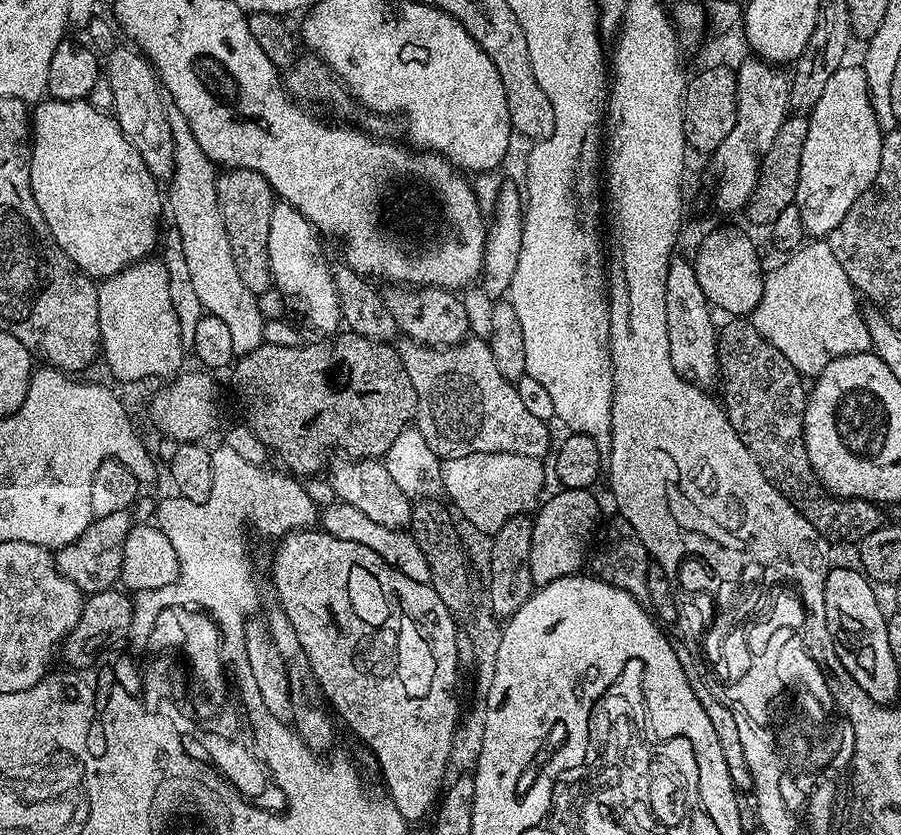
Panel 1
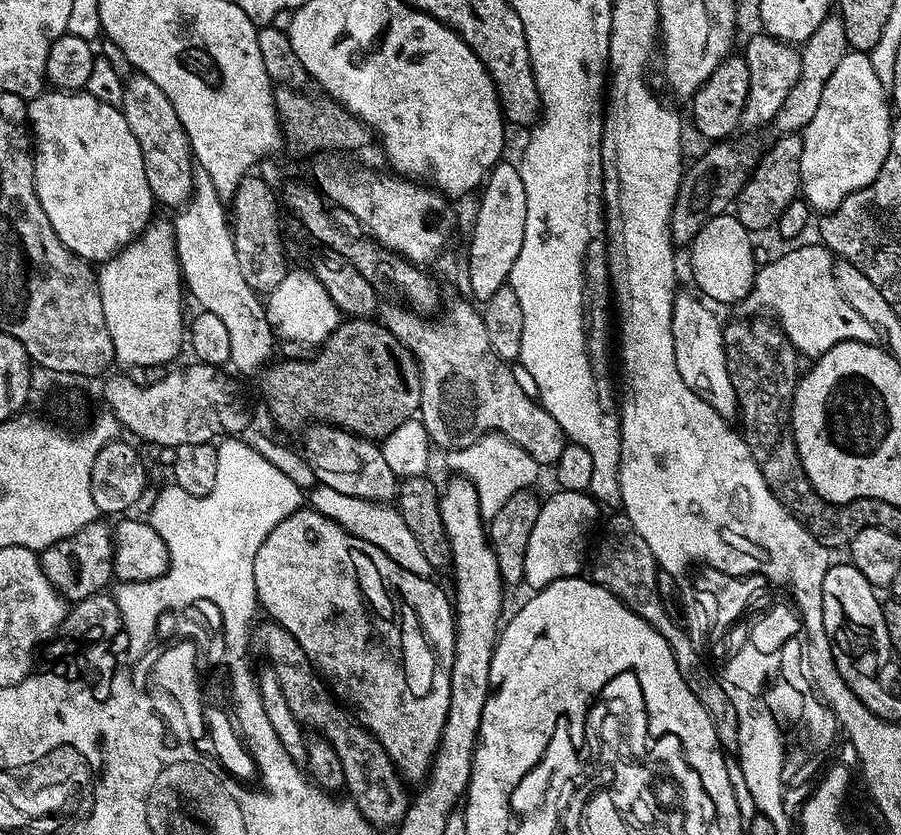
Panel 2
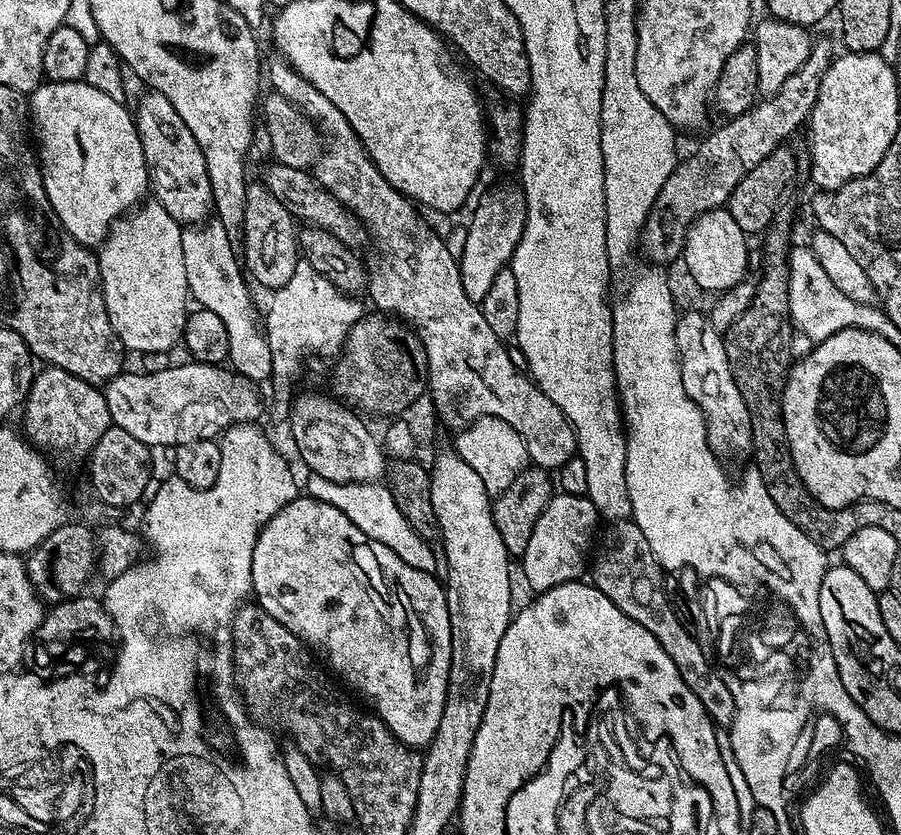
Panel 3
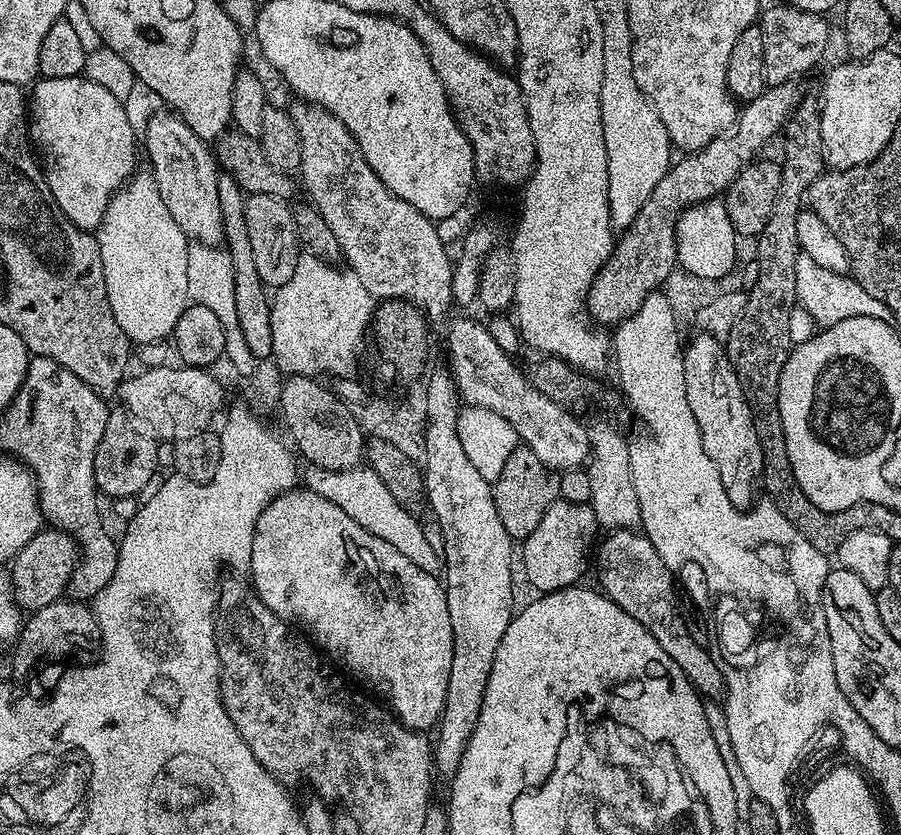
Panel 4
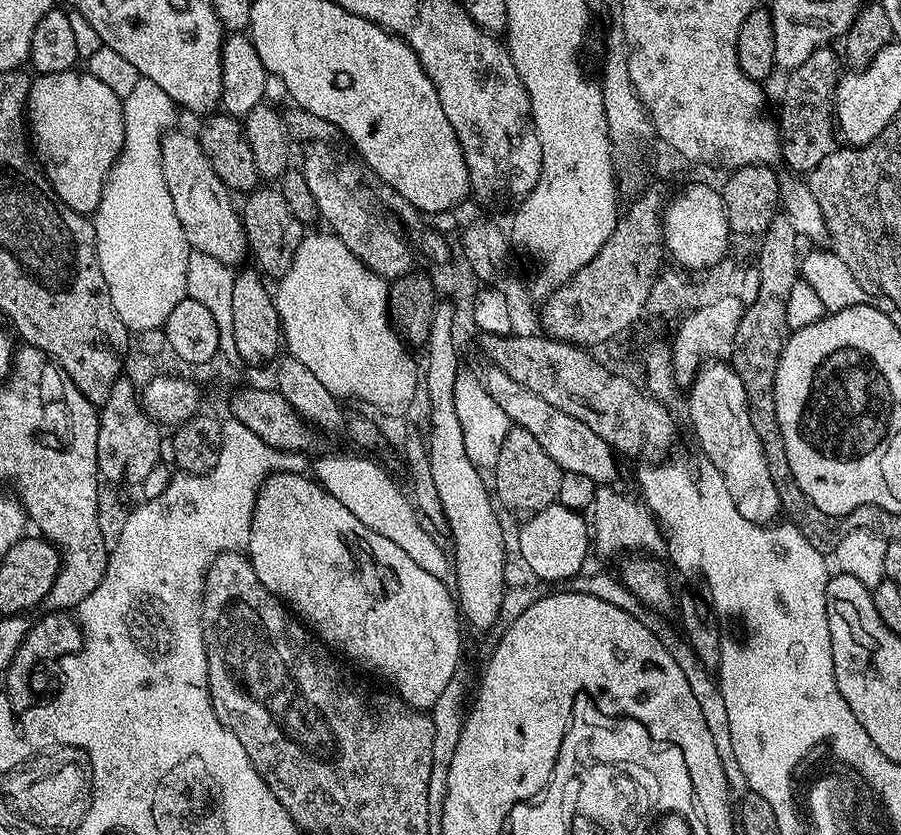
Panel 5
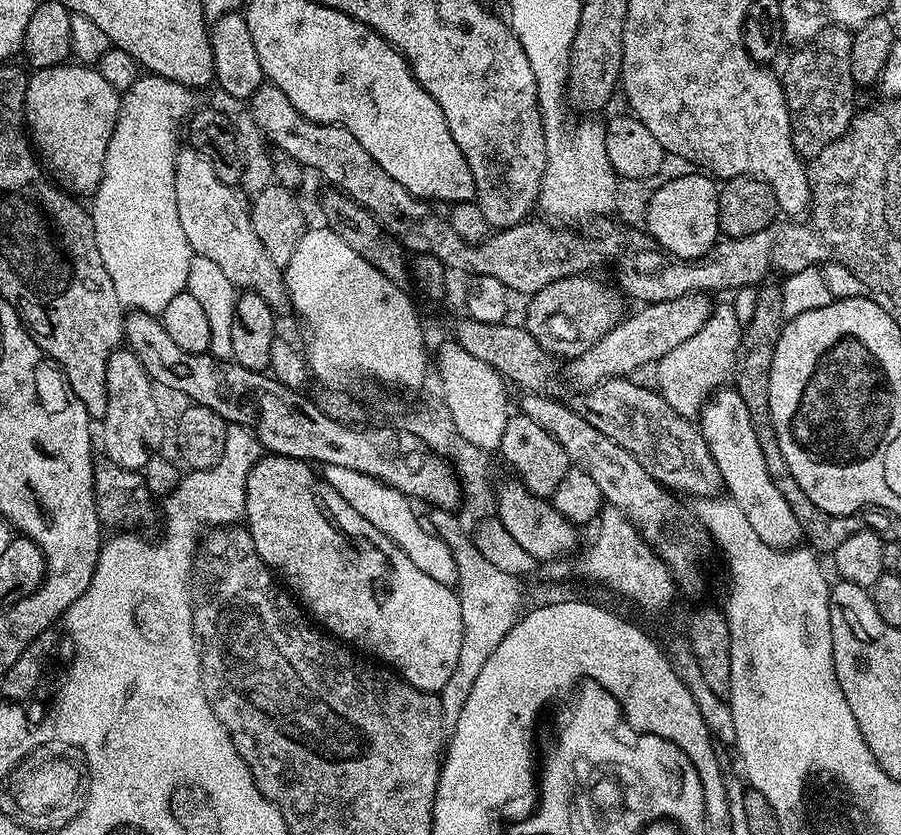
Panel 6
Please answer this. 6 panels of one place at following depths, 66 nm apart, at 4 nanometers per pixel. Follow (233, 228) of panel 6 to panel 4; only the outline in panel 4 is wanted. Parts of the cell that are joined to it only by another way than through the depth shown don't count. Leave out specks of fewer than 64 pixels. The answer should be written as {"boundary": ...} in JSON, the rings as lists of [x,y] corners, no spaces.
{"boundary":[[[161,110],[150,118],[150,122],[142,130],[142,148],[148,151],[148,160],[152,163],[150,175],[158,186],[158,194],[162,194],[162,202],[166,202],[166,210],[170,210],[170,218],[178,222],[189,241],[198,244],[219,245],[224,239],[224,219],[222,206],[218,204],[218,163],[213,149],[186,122],[181,116],[171,110]]]}

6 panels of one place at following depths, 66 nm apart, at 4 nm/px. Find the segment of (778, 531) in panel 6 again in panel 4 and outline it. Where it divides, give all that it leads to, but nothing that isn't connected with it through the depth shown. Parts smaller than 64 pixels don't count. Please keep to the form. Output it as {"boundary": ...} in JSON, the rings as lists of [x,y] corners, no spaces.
{"boundary":[[[701,331],[684,348],[684,377],[686,378],[686,402],[694,413],[694,422],[702,434],[702,450],[710,454],[710,462],[722,478],[722,490],[734,507],[747,510],[757,499],[758,481],[761,479],[762,446],[758,446],[758,434],[754,434],[754,422],[750,406],[742,394],[738,374],[728,361],[725,345],[712,336],[710,331]]]}

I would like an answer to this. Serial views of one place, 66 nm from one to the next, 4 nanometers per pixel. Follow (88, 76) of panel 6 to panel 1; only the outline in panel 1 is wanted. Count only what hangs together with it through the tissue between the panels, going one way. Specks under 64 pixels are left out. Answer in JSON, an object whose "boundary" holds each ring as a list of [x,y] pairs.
{"boundary":[[[45,98],[39,101],[30,112],[28,161],[34,202],[38,202],[38,210],[42,210],[42,218],[46,218],[46,226],[50,226],[50,234],[87,276],[113,276],[157,251],[162,236],[162,188],[150,170],[146,170],[142,154],[138,154],[138,150],[134,150],[132,143],[124,137],[115,115],[95,109],[87,100]]]}

